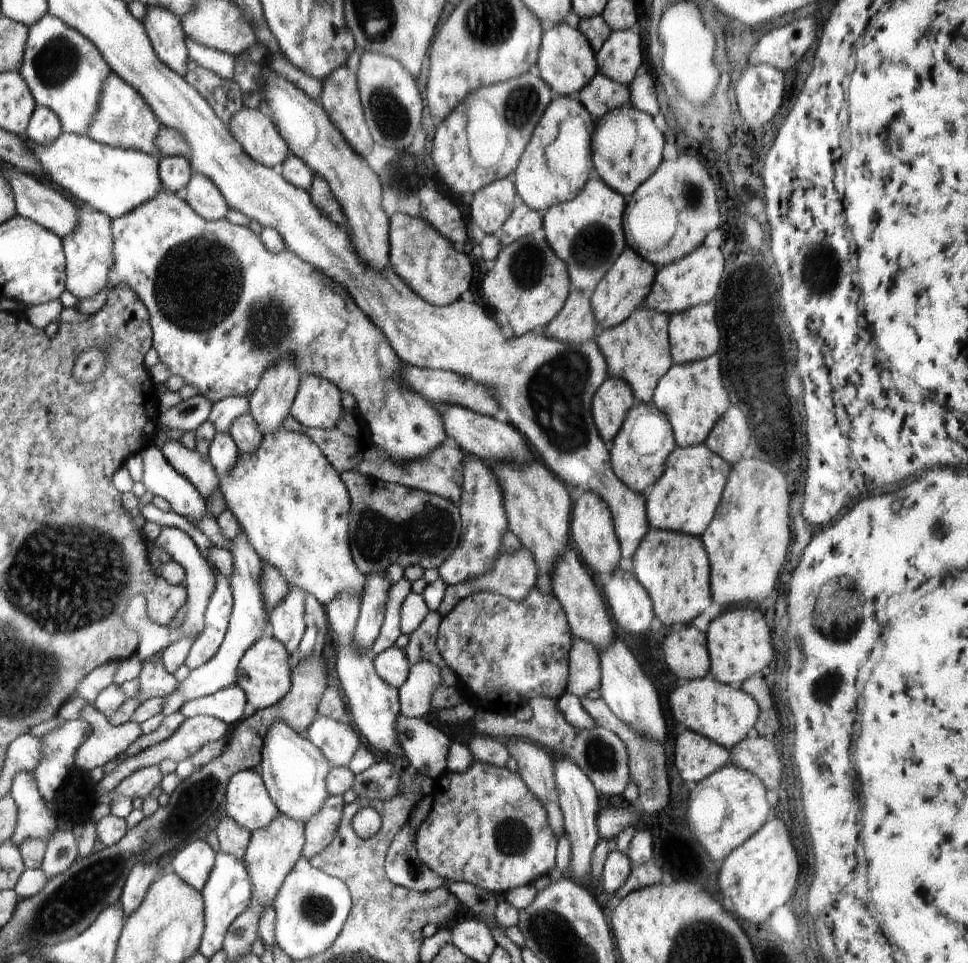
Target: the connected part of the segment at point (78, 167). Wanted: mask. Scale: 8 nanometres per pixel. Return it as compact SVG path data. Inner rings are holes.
M72 132L63 133L48 146L34 144L30 138L24 138L23 141L40 162L49 182L60 185L60 188L73 194L76 200L88 203L112 221L152 200L163 190L159 160L140 150L112 148Z

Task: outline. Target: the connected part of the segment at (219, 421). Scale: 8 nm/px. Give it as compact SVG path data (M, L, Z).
M227 396L213 403L212 412L207 420L214 424L218 434L228 434L232 422L249 412L249 408L247 397Z

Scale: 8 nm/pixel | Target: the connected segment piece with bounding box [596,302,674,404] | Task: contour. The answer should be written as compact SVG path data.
M642 303L622 324L603 330L596 344L606 359L608 377L623 378L636 400L652 403L654 388L662 376L674 365L668 336L669 314L648 308Z

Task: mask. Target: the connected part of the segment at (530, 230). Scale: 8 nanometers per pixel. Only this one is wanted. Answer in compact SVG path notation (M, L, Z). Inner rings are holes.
M517 201L510 218L500 228L499 239L503 246L508 246L519 238L534 234L534 232L538 232L542 228L542 213L530 208L521 201Z

